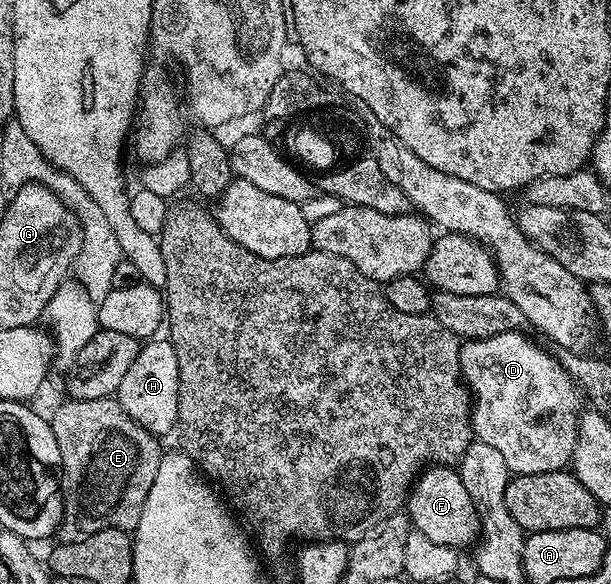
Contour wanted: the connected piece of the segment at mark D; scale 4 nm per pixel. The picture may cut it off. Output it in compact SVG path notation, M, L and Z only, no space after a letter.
M518 330L460 343L460 374L472 401L472 434L479 442L490 445L490 449L498 449L512 475L562 471L572 461L572 450L578 438L582 395L555 354L547 346L539 347L524 334L523 330Z

